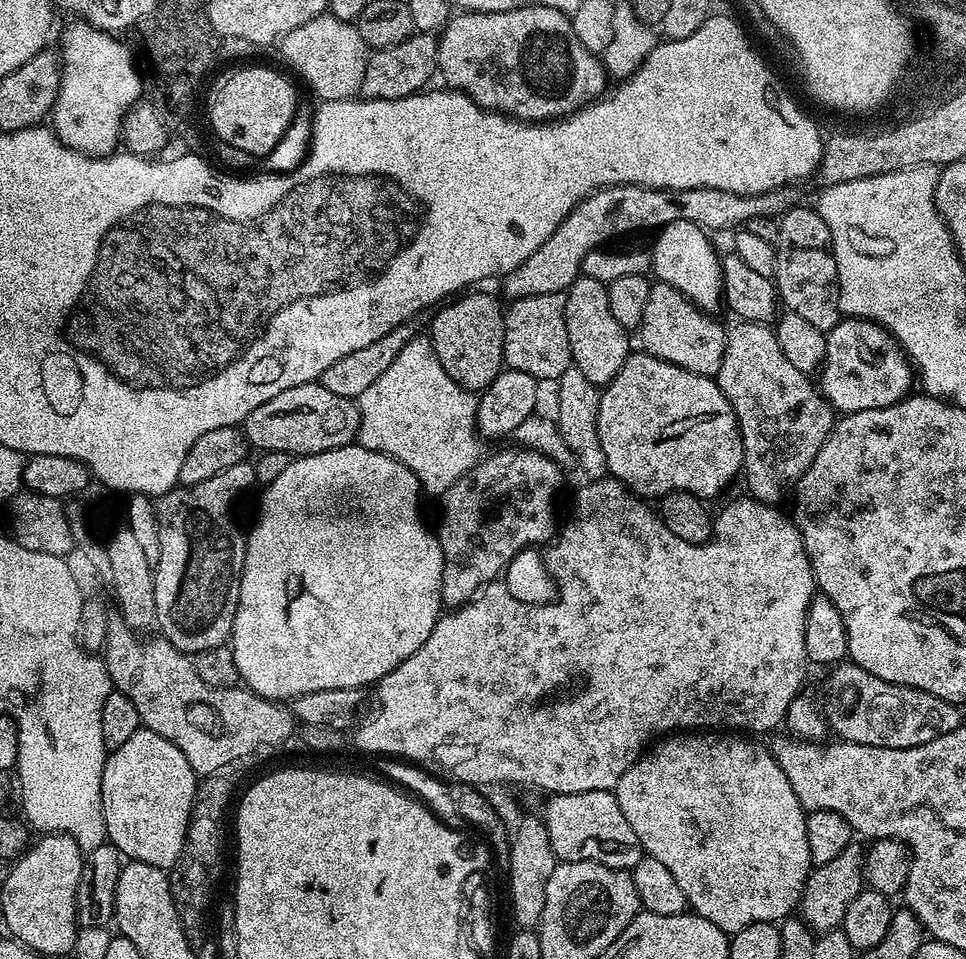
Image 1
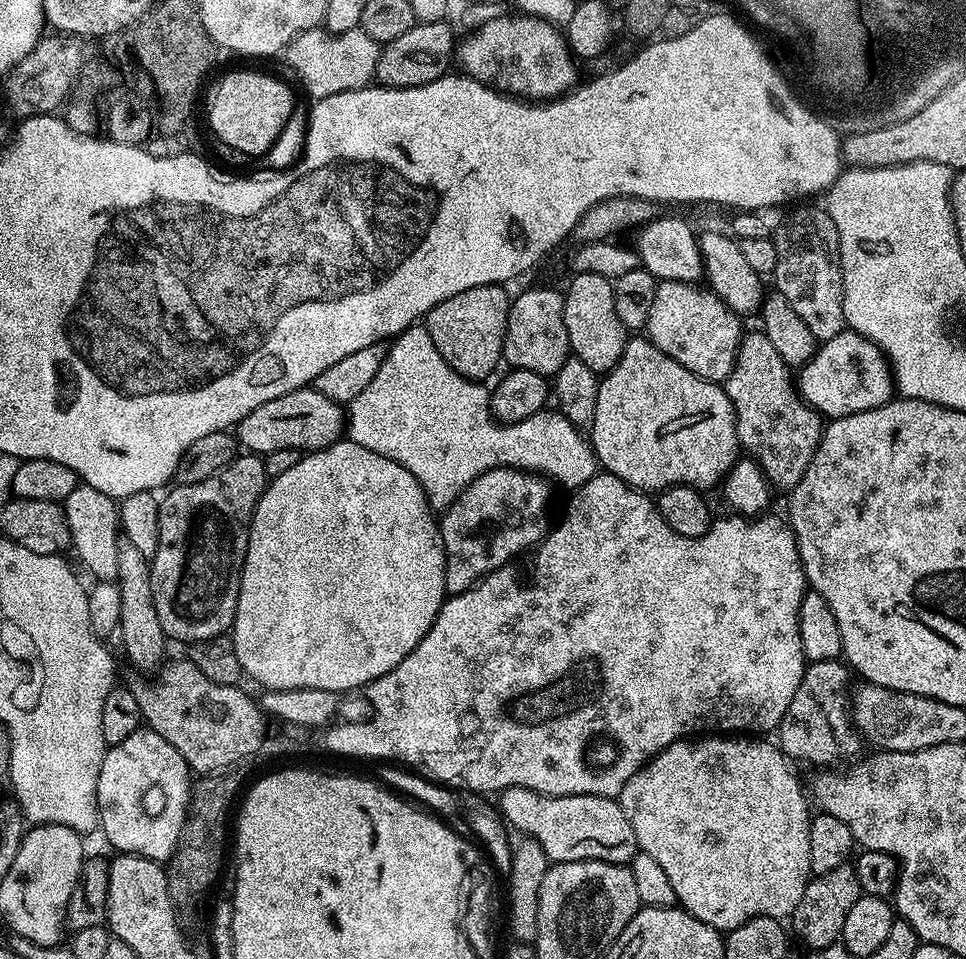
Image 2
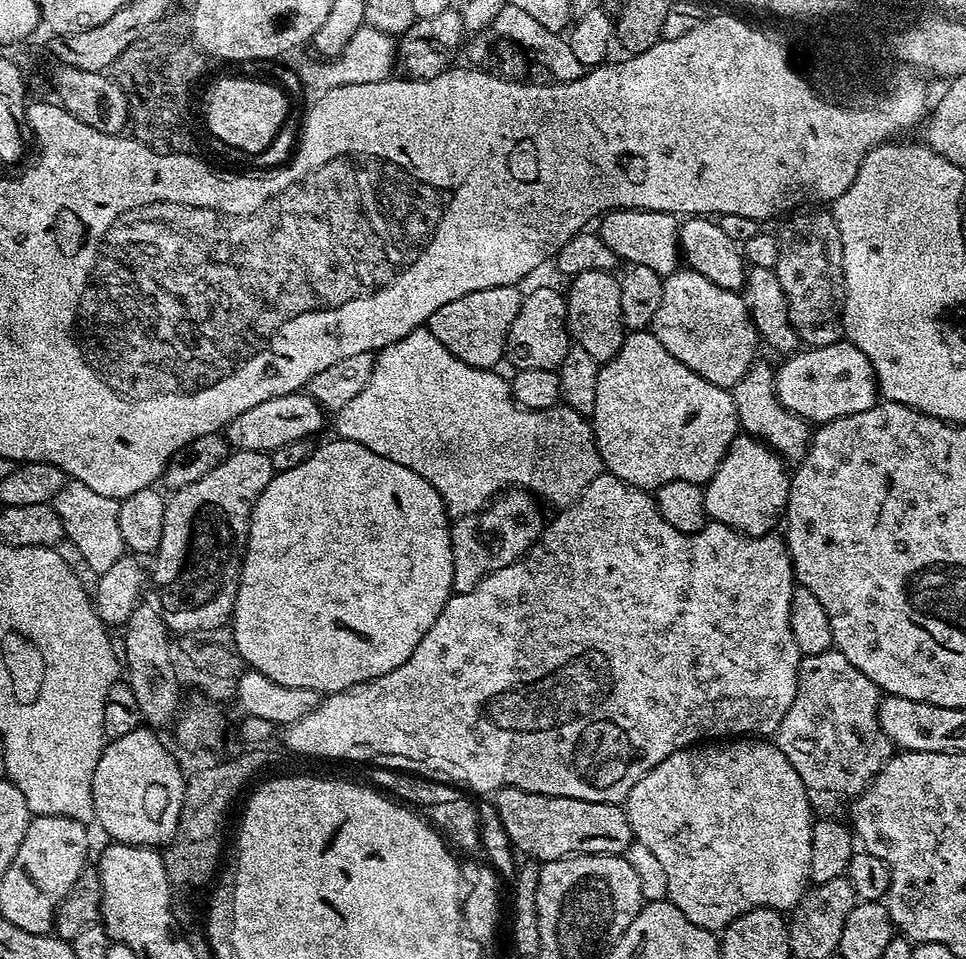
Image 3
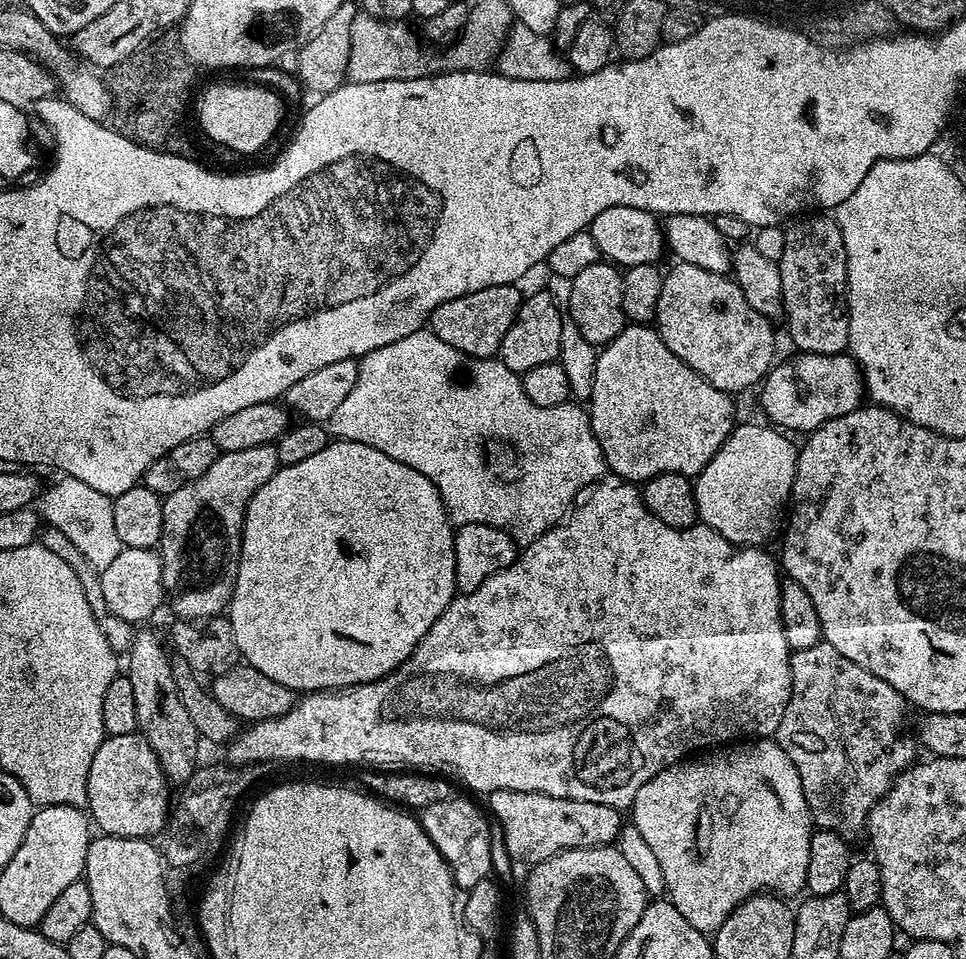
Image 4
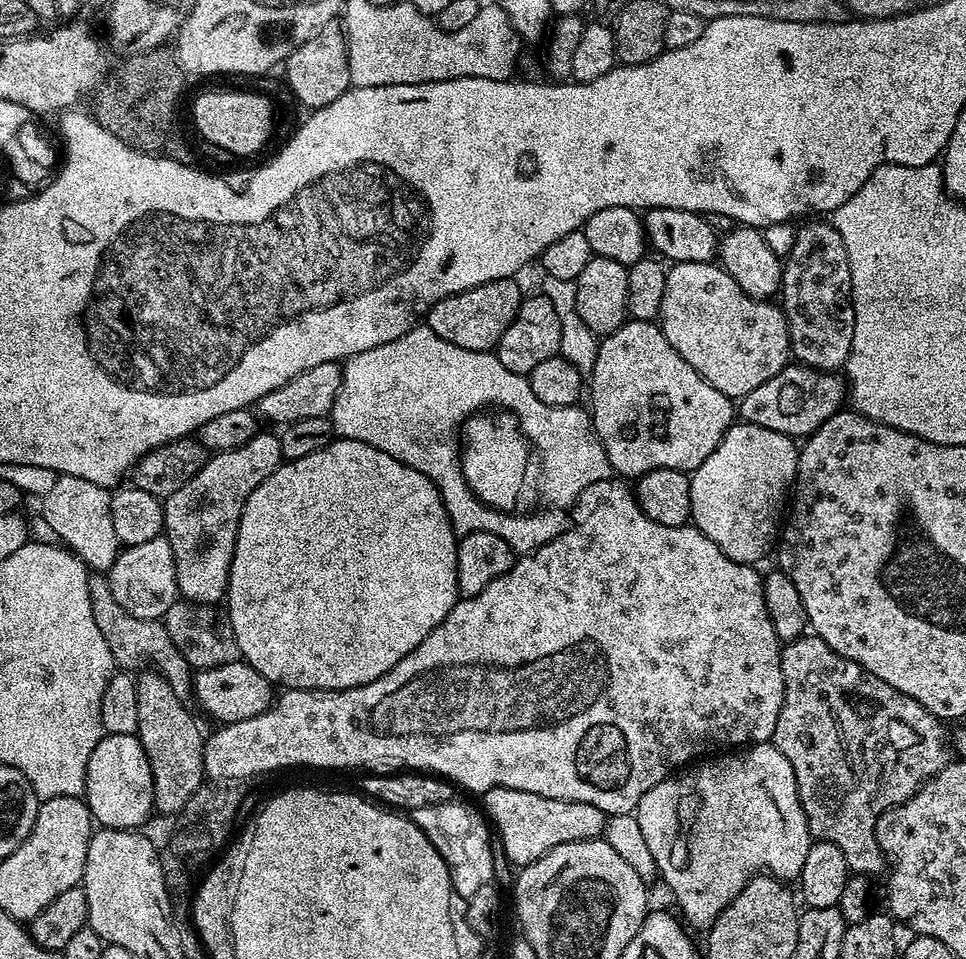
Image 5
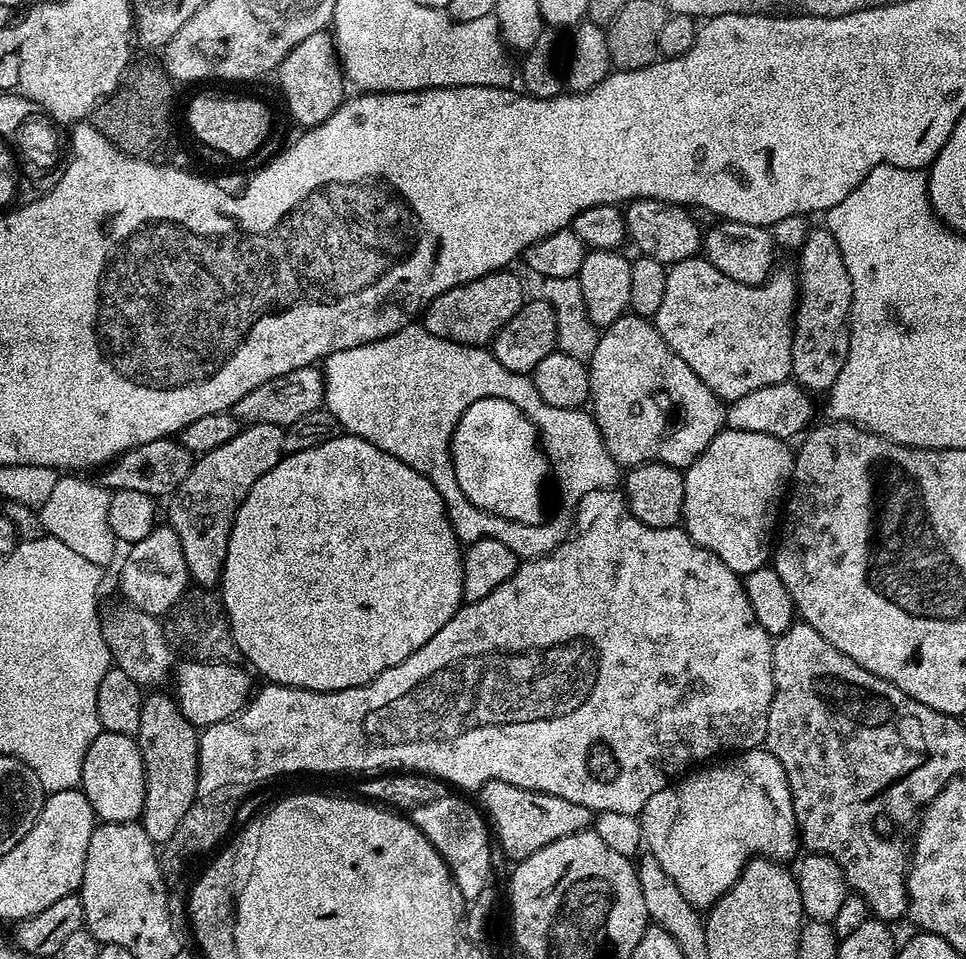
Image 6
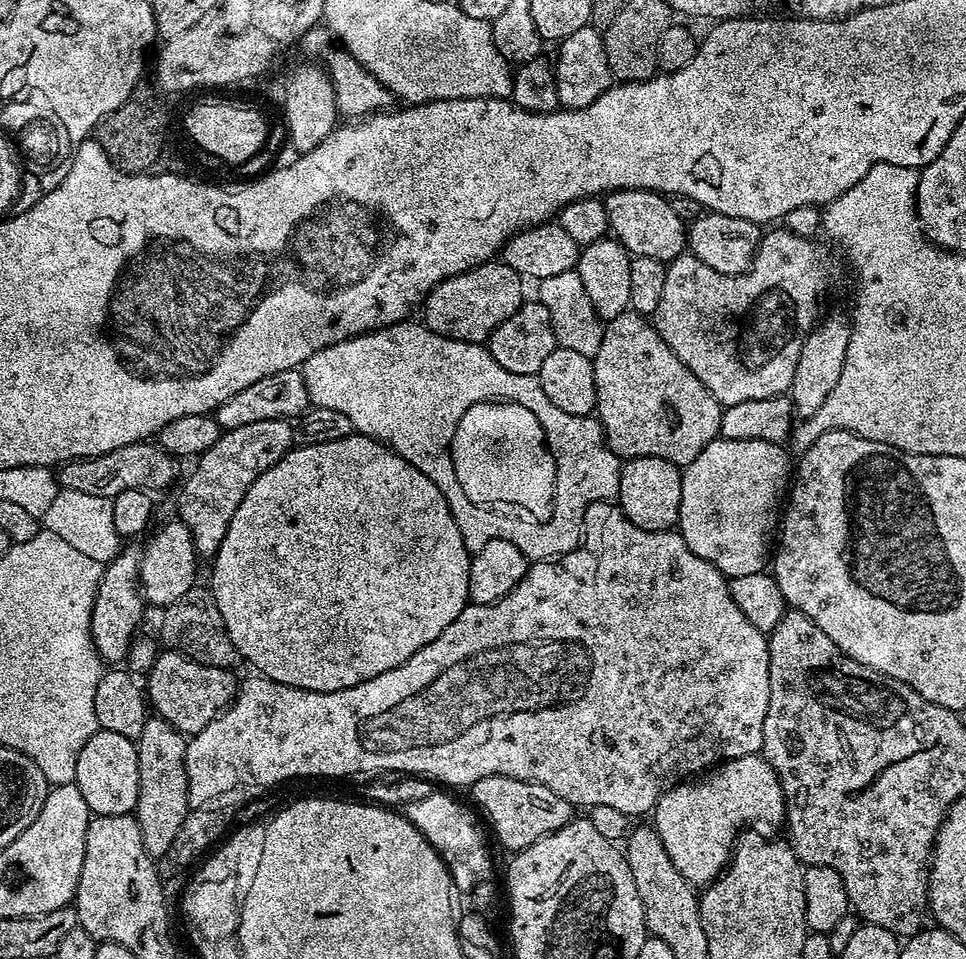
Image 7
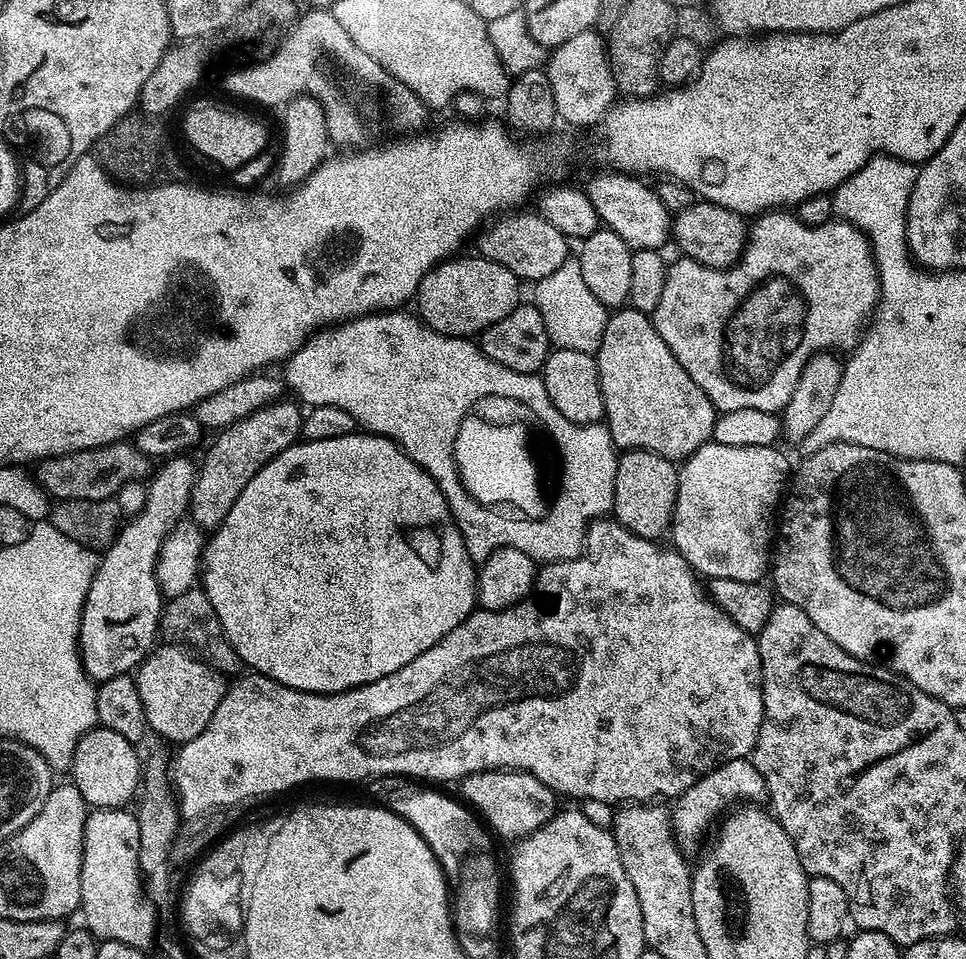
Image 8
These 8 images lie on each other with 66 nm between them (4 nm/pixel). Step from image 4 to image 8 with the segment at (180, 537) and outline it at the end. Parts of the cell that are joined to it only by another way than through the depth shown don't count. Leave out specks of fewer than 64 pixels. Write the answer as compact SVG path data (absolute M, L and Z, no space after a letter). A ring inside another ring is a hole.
M281 398L262 410L234 422L219 433L220 436L208 448L208 453L198 464L192 500L188 503L190 518L198 527L215 530L230 514L230 506L246 490L246 482L266 466L282 450L297 443L302 436L302 408L295 399Z

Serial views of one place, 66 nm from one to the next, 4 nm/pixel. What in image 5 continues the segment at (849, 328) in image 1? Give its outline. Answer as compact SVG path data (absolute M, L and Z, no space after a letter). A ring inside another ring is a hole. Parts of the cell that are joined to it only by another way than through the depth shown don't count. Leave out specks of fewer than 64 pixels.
M799 362L789 363L770 382L762 382L762 386L750 390L750 394L739 397L738 416L743 423L753 424L754 426L766 426L766 430L778 430L778 434L786 434L793 438L807 438L816 432L822 422L826 422L833 414L841 411L846 404L846 384L840 380L835 371L810 368Z

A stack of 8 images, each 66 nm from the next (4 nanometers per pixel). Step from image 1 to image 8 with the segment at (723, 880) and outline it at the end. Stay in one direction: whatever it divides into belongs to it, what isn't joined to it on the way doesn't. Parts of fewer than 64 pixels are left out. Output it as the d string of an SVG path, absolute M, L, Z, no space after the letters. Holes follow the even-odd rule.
M751 759L731 760L725 764L719 764L715 770L707 772L702 779L694 782L690 790L675 797L676 808L673 807L671 813L672 827L676 829L676 841L680 843L685 853L691 854L699 846L700 839L707 834L708 827L712 823L713 827L721 814L727 813L729 809L741 802L763 801L765 796L764 779L762 774L758 774Z

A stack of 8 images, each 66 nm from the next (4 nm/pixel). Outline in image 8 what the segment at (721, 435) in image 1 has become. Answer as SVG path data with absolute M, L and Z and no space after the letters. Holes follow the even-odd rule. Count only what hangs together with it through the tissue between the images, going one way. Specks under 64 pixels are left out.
M631 306L613 311L606 322L606 330L602 330L602 346L594 355L602 386L604 420L617 449L641 448L667 460L683 462L712 440L717 410L710 398L702 394L698 382L682 370L682 362L670 354L670 346L662 342L662 334L652 325L649 313Z

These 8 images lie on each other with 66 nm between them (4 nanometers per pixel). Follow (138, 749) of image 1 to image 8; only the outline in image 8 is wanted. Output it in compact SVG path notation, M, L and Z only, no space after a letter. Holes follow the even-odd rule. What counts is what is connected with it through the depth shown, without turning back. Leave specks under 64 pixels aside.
M99 726L91 728L86 734L82 734L82 738L74 750L74 758L70 769L71 783L75 784L82 794L82 798L93 809L122 808L131 805L131 800L133 803L134 797L142 784L142 756L140 760L136 751L138 751L137 745L131 744L126 738L122 738L122 734L114 734L114 730L106 730Z

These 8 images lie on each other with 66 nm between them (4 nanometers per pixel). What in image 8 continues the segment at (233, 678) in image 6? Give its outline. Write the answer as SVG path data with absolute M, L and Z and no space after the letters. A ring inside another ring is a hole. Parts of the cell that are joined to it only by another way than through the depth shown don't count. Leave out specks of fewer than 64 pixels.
M153 647L135 669L134 679L138 695L142 698L142 710L146 710L149 729L179 746L198 738L206 730L206 722L214 718L218 702L228 693L229 681L225 673L214 670L209 664L188 655L182 648Z

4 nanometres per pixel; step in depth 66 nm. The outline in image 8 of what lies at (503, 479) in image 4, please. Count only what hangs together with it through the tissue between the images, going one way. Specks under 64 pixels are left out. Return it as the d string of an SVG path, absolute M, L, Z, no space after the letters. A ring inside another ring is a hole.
M389 310L387 312L377 312L367 316L357 316L354 320L346 320L342 324L329 326L314 336L309 336L307 342L296 351L293 356L289 356L283 365L282 379L289 389L292 388L297 392L295 395L299 397L305 405L317 408L318 406L338 406L340 410L346 410L348 414L353 416L357 425L361 429L367 430L374 436L385 436L399 444L404 449L405 454L414 462L418 462L418 466L422 466L422 470L426 470L426 474L430 474L430 478L434 478L434 482L438 486L438 490L442 490L442 494L446 498L446 506L450 506L450 514L454 518L454 522L458 526L458 530L462 534L462 542L466 542L466 550L470 554L473 562L484 560L494 550L499 548L518 548L522 550L522 554L530 554L530 558L537 562L555 562L557 560L573 560L574 557L581 555L586 547L588 538L588 526L594 520L607 517L612 510L614 502L614 474L618 474L618 449L612 440L612 435L608 429L607 423L599 424L575 424L570 422L570 418L562 418L562 414L558 414L558 406L554 406L554 402L550 402L550 394L546 394L546 386L543 379L539 375L531 372L519 372L518 370L510 370L506 366L502 366L498 362L494 362L494 358L481 350L479 343L473 342L471 339L462 336L447 336L441 332L436 332L432 327L423 320L419 315L413 314L408 310ZM484 392L500 392L500 396L517 396L520 400L528 401L532 408L536 408L537 412L544 420L548 420L548 428L552 428L552 432L556 432L556 440L560 440L560 452L564 452L564 487L563 495L560 495L560 504L556 504L556 510L552 511L552 515L548 516L543 523L540 524L508 524L508 520L500 520L500 516L492 516L492 512L484 512L484 508L480 508L480 504L472 504L472 500L468 500L468 496L464 495L464 488L460 488L460 480L456 480L456 468L452 468L452 452L448 452L448 448L452 448L452 436L456 436L456 419L460 419L463 415L464 408L468 408L472 400L476 396L484 396Z

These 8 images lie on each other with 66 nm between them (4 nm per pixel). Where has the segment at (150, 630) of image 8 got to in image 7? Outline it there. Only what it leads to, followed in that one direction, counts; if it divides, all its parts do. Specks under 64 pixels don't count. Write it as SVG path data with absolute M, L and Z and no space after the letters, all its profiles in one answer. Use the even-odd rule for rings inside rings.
M125 547L106 564L96 588L92 611L92 641L100 659L116 666L128 659L128 648L141 631L140 619L144 616L146 601L140 591L140 552Z

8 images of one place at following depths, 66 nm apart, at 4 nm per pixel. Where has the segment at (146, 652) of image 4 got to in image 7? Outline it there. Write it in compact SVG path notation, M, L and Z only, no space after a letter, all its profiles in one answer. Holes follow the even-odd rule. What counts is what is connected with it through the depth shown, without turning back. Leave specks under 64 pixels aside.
M149 715L142 734L134 741L138 754L138 802L135 818L142 830L142 842L149 856L159 858L170 850L182 822L186 822L190 811L188 802L188 778L186 772L186 750L188 740L162 717Z

